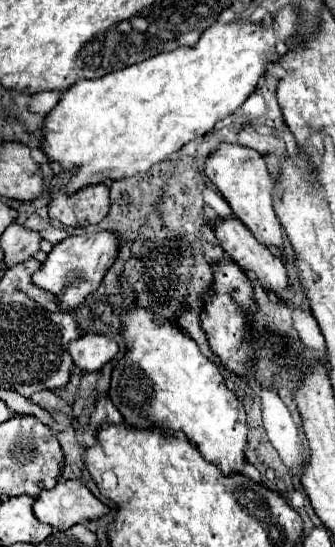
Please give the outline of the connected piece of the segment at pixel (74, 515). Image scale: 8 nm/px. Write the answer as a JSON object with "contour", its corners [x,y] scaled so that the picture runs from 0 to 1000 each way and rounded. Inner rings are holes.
{"contour":[[[176,879],[158,894],[110,905],[99,938],[164,967],[206,967],[260,949],[301,949],[325,927],[301,920],[242,879]]]}

